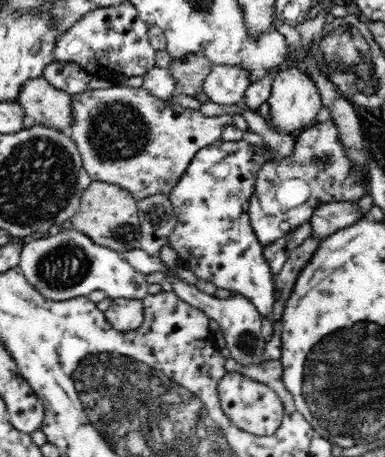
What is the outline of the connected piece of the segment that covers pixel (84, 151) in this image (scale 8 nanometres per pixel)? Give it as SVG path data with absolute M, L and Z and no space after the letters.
M120 84L73 96L75 122L70 138L76 143L83 167L93 181L116 184L128 190L137 202L154 194L168 197L201 148L220 140L228 126L236 126L242 132L249 130L241 114L206 117L200 111L173 105L172 99L164 101L151 96L144 88Z

